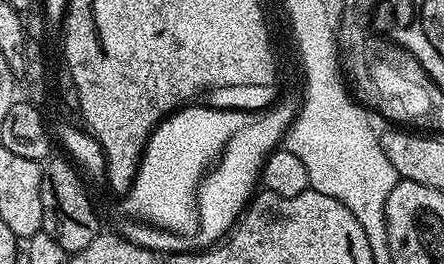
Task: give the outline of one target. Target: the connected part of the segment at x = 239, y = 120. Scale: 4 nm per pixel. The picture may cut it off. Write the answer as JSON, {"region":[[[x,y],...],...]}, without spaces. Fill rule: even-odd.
{"region":[[[186,105],[161,120],[149,137],[133,188],[124,196],[125,215],[153,227],[192,235],[197,230],[197,189],[207,168],[225,147],[225,142],[243,129],[247,116],[241,111],[216,111],[213,107]]]}

